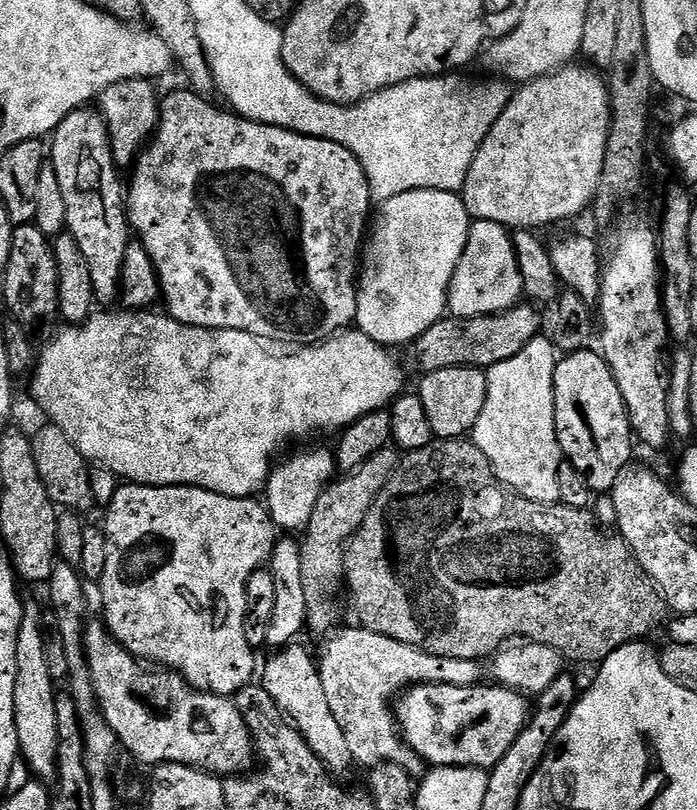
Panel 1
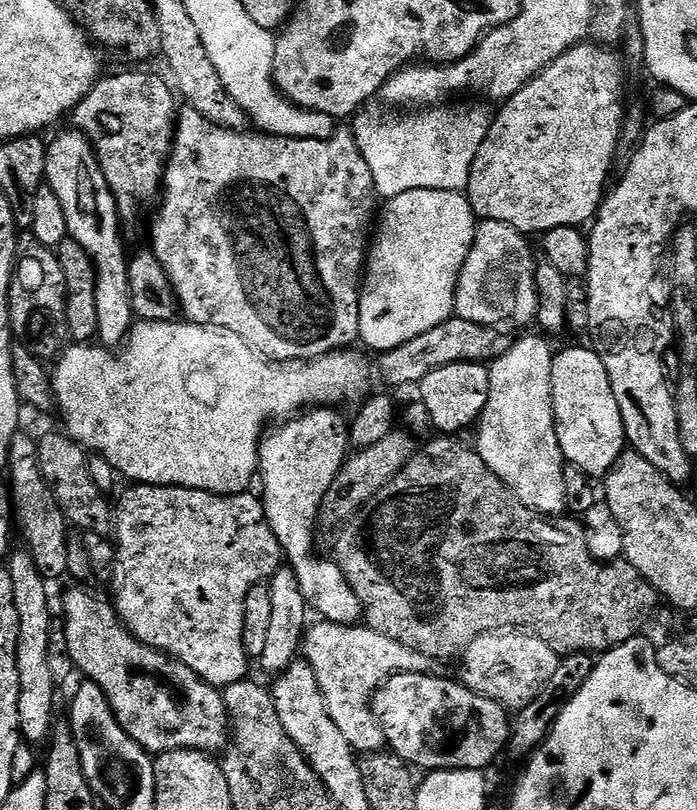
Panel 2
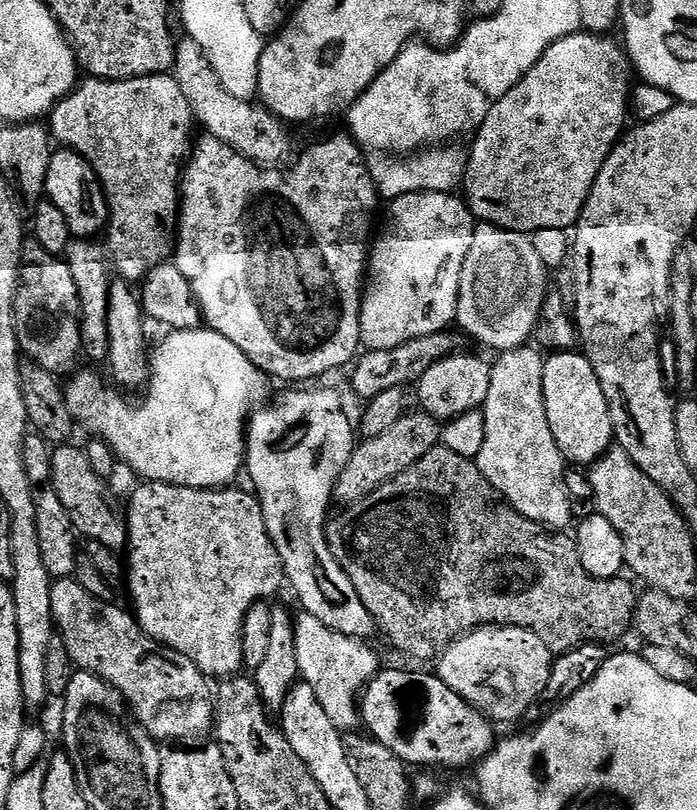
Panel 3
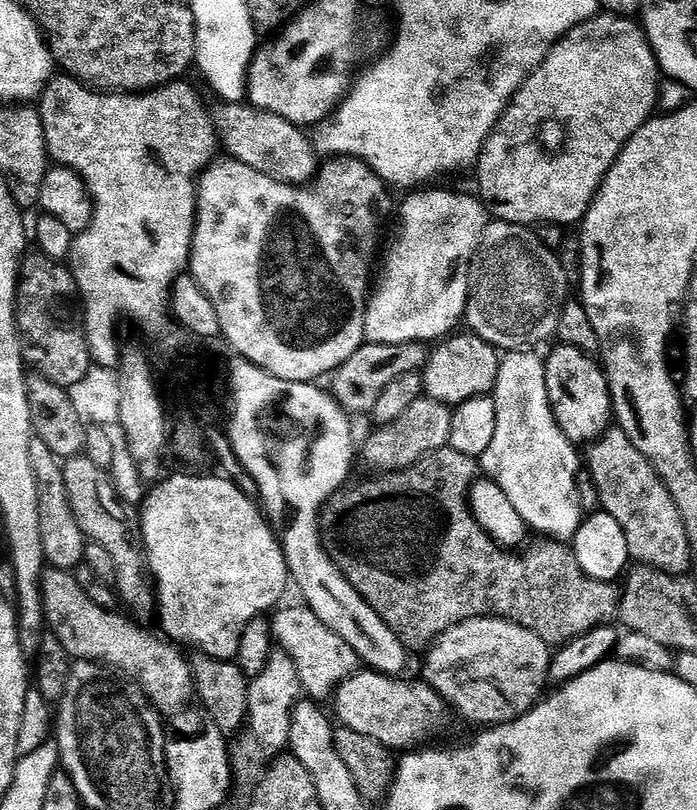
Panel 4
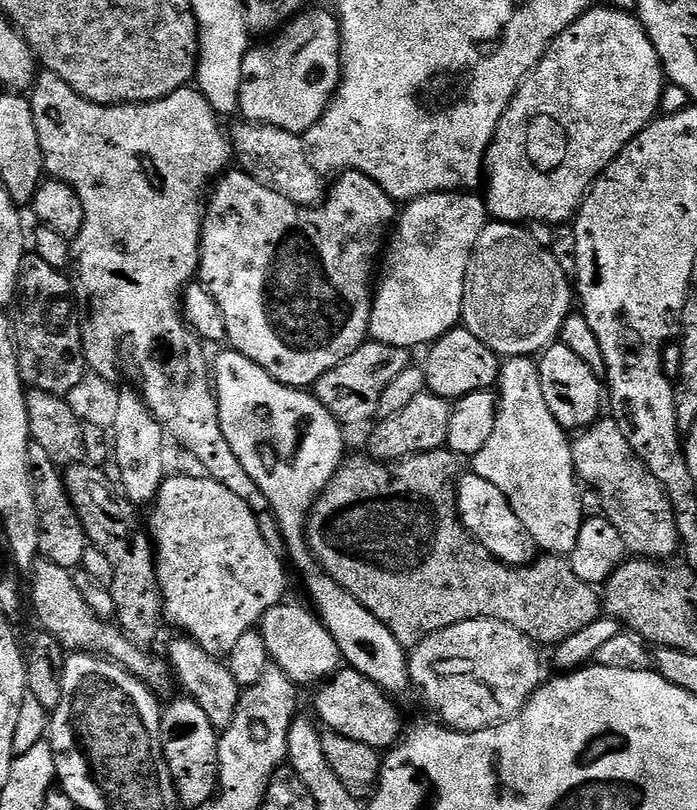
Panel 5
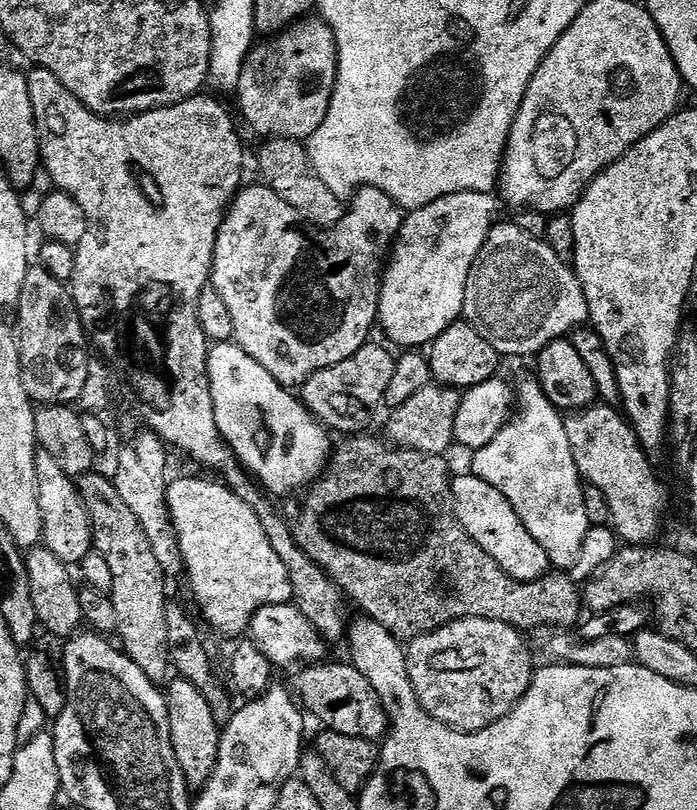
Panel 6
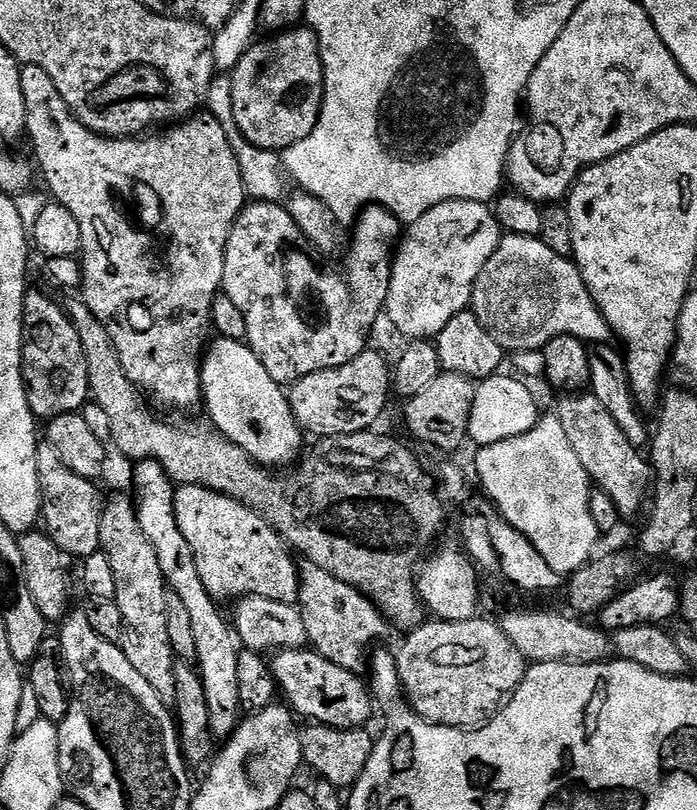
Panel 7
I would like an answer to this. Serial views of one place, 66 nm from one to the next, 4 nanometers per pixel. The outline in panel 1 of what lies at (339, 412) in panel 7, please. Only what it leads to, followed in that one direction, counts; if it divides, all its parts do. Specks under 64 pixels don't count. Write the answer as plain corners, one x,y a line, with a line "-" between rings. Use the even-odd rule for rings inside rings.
521,302
516,307
493,316
475,316
465,320
442,319
407,345
408,360
417,364
421,373
446,370
454,366
485,370
493,368
498,362
506,362
506,358
514,358
514,354
518,354
522,346
541,335
542,316
535,311
539,312
531,303

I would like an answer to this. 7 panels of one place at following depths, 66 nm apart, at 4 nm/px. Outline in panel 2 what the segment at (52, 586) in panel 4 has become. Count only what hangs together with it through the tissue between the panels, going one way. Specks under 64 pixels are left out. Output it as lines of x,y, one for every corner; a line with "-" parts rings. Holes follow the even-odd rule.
72,586
68,593
64,596
64,621
62,627
66,634
66,642
70,646
70,658
74,665
75,671
80,672
91,683
97,684
102,690
102,694
106,694
106,698
110,702
110,706
114,710
114,714
118,718
118,722
122,726
122,730
126,730
126,734
130,734
130,738
134,738
134,742
138,742
142,747
150,753
159,754
161,752
172,752
175,748
189,748
190,750
198,750
209,754
219,753
221,750
227,749
230,743
230,725
228,723
228,711
224,705
224,693
221,689
216,688
213,684
208,684
205,680
200,680
198,674
194,674
194,670
190,670
190,666
186,666
182,662
178,662
172,656
168,656
165,652
159,652
156,648
146,646
141,640
133,636
131,630
128,629
116,612
115,603
111,599
103,600
100,596
95,596
92,592
87,592
87,587

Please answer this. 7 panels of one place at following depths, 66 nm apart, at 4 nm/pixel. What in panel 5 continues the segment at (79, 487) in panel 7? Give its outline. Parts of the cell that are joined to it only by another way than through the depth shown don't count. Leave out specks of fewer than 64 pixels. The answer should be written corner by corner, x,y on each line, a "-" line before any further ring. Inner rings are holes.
29,443
28,473
32,479
34,502
38,506
40,556
54,562
54,566
62,566
69,570
79,569
82,558
90,545
88,535
85,534
82,522
68,497
61,469
50,458
50,454
42,450
42,446

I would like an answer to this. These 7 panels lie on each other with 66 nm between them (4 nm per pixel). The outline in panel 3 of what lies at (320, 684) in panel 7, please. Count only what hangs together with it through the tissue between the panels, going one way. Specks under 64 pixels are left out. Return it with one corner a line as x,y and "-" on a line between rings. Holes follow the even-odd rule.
392,668
389,672
381,670
372,677
372,681
364,685
364,691
358,700
358,707
363,727
365,729
368,727
366,729
367,735
371,739
377,740
382,746
386,746
386,750
394,750
394,754
398,754
398,758
402,758
404,763
409,766
429,764
432,768
464,768
467,764
473,763
472,765
475,765
477,762
483,760
498,743
498,735
496,736
495,732
497,729
494,727
493,721
480,713
470,702
466,702
461,696
454,694
454,690
450,690
450,686
446,686
446,682
442,682
439,676
433,674
431,671
428,672
403,672
400,668

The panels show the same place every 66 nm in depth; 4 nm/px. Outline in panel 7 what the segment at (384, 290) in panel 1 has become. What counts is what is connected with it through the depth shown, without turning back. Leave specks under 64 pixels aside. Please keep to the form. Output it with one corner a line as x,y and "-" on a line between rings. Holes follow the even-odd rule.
451,200
426,210
422,218
407,225
392,258
390,294
386,320
409,341
428,340
472,303
474,282
490,254
498,250
502,229
488,204

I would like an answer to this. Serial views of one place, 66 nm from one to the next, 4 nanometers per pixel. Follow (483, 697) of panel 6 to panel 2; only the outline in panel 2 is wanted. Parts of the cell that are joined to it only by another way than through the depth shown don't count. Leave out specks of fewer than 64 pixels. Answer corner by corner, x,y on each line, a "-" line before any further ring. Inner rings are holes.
501,630
498,632
488,632
484,636
479,636
471,646
467,648
464,653
462,653
462,661
464,660
464,665
461,666
460,672
462,675
462,682
470,690
474,690
478,694
482,694
486,698
491,700
496,700
500,704
503,704
505,708
509,710
519,710
524,708
529,704
536,695
542,690
542,686
546,686
546,682
550,682
550,678
554,675
554,670
558,670
562,657
559,652
554,651
546,642
542,642
542,638
537,636
527,630

